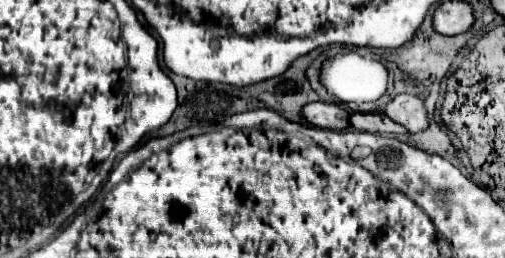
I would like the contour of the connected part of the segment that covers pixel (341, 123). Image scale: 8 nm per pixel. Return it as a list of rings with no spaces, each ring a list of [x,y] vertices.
[[[325,102],[307,104],[303,108],[303,116],[309,124],[313,124],[317,128],[327,128],[327,130],[351,128],[351,124],[349,124],[351,112],[347,112],[345,108],[341,108],[337,104],[325,104]]]

